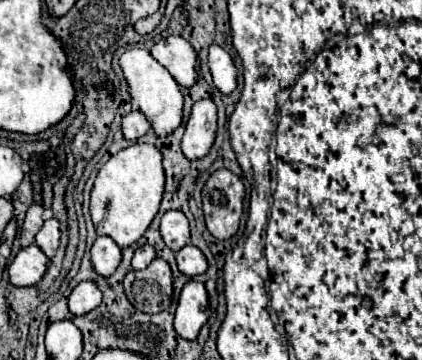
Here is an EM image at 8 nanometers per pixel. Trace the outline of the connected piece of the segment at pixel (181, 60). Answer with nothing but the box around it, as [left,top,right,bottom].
[150,36,200,88]

